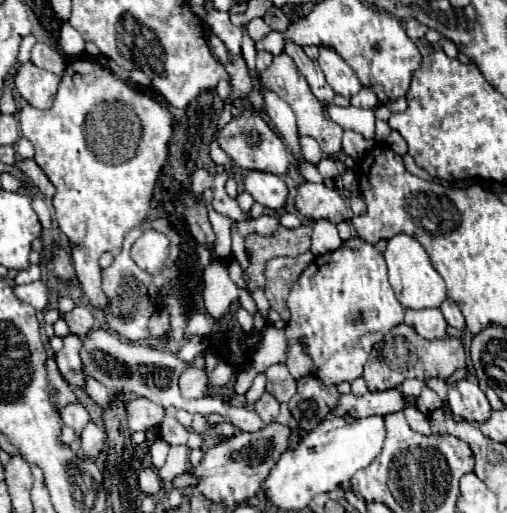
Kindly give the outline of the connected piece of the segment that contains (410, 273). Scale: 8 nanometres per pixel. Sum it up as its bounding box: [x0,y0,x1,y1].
[385,235,447,309]

